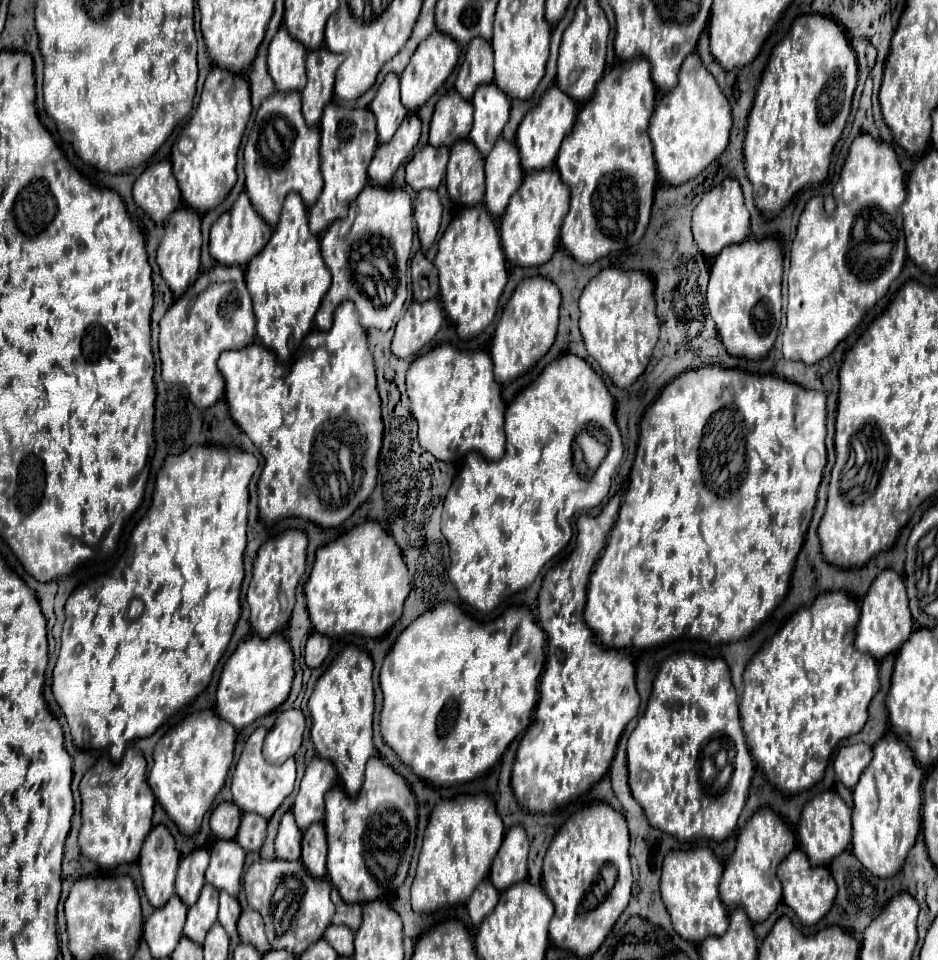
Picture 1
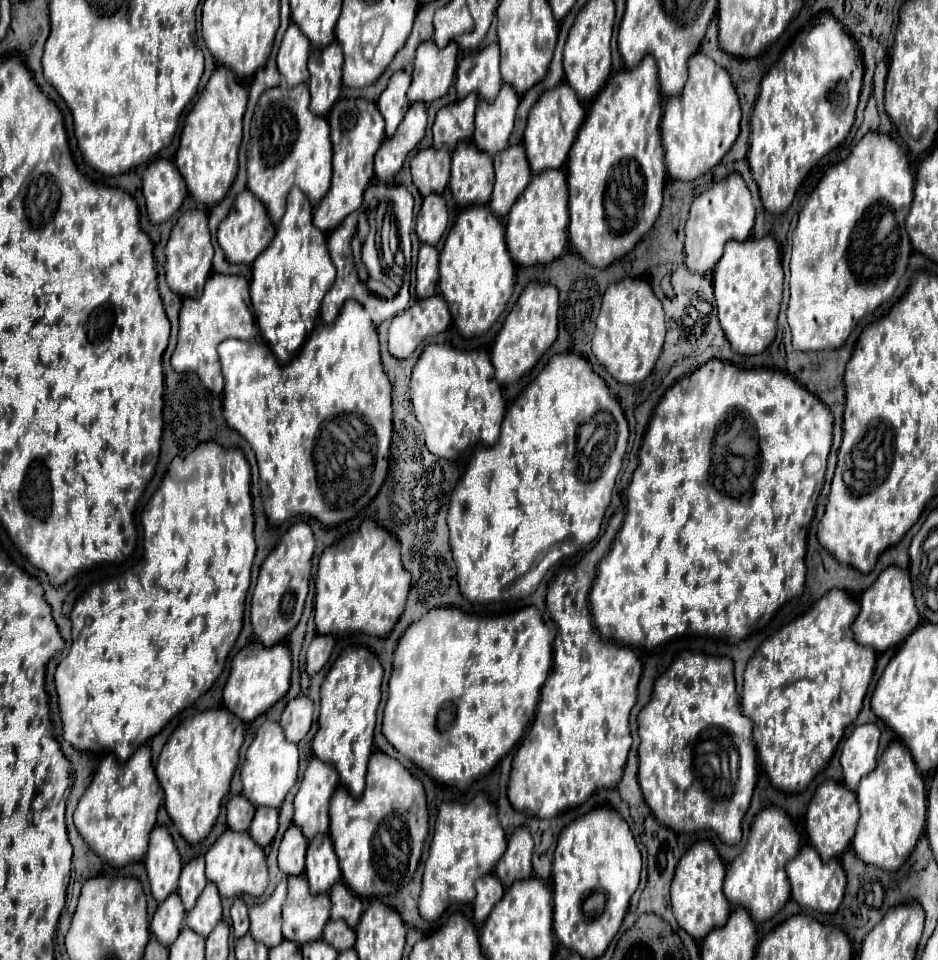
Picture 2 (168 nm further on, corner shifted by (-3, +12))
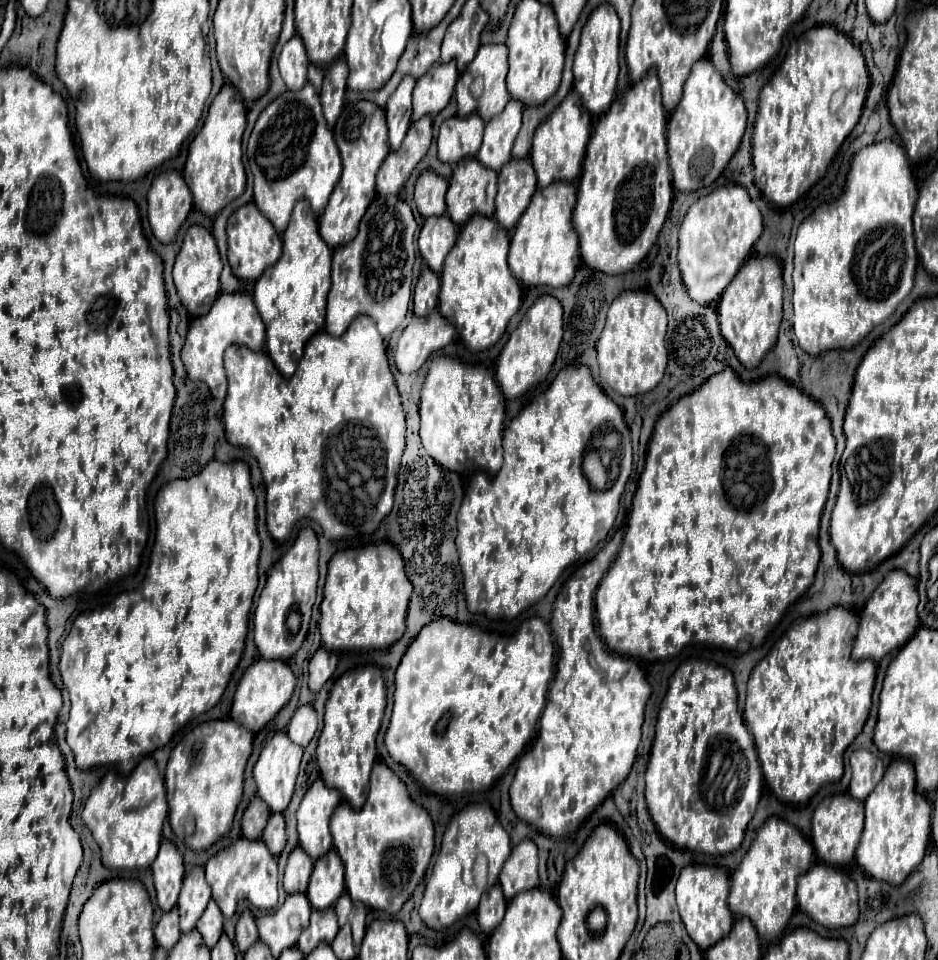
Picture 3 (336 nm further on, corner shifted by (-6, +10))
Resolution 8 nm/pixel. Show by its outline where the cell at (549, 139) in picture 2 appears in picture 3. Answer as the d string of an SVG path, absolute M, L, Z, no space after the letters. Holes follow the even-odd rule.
M572 89L570 95L556 107L548 119L544 119L532 139L532 151L530 161L538 175L538 187L546 187L554 181L574 181L580 175L582 159L586 151L586 143L590 139L592 131L592 115L582 105L582 99L578 99L578 93Z

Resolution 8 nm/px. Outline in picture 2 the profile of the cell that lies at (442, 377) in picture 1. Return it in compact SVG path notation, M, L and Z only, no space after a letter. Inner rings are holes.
M427 345L411 377L411 403L433 455L455 461L467 447L491 447L499 439L505 401L485 351L459 351L451 345Z

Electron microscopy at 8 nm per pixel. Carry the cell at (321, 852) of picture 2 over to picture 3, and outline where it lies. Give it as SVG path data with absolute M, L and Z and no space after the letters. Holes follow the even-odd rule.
M332 849L314 863L314 871L308 885L308 899L314 909L328 909L344 893L344 865L338 853Z

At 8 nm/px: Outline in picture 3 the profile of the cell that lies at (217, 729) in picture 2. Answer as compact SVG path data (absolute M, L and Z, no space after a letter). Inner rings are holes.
M232 719L206 721L194 727L186 739L172 749L164 783L170 805L170 827L192 851L208 849L230 831L242 797L244 767L252 753L252 733Z

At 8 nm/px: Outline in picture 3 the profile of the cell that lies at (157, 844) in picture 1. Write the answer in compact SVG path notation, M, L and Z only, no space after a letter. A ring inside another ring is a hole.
M164 839L160 843L158 857L152 863L152 875L154 875L158 905L162 911L170 911L176 905L178 893L182 887L182 879L184 879L182 855L178 853L172 841Z

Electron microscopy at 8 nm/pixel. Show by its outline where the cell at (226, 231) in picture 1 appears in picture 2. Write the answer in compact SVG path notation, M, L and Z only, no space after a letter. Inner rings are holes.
M245 189L237 197L237 201L231 207L229 215L219 223L219 235L217 237L219 237L219 245L221 245L221 249L223 249L229 263L237 263L237 265L247 263L247 265L251 265L259 257L259 253L265 251L269 247L269 243L273 241L275 225L269 221L269 215L267 215L263 203L259 203L257 197L249 189Z

